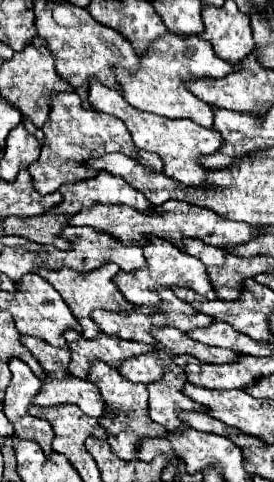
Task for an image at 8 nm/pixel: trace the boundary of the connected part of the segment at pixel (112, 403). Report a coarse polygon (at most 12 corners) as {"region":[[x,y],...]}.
{"region":[[100,359],[86,381],[102,393],[110,449],[136,459],[138,439],[166,435],[150,421],[148,389]]}

